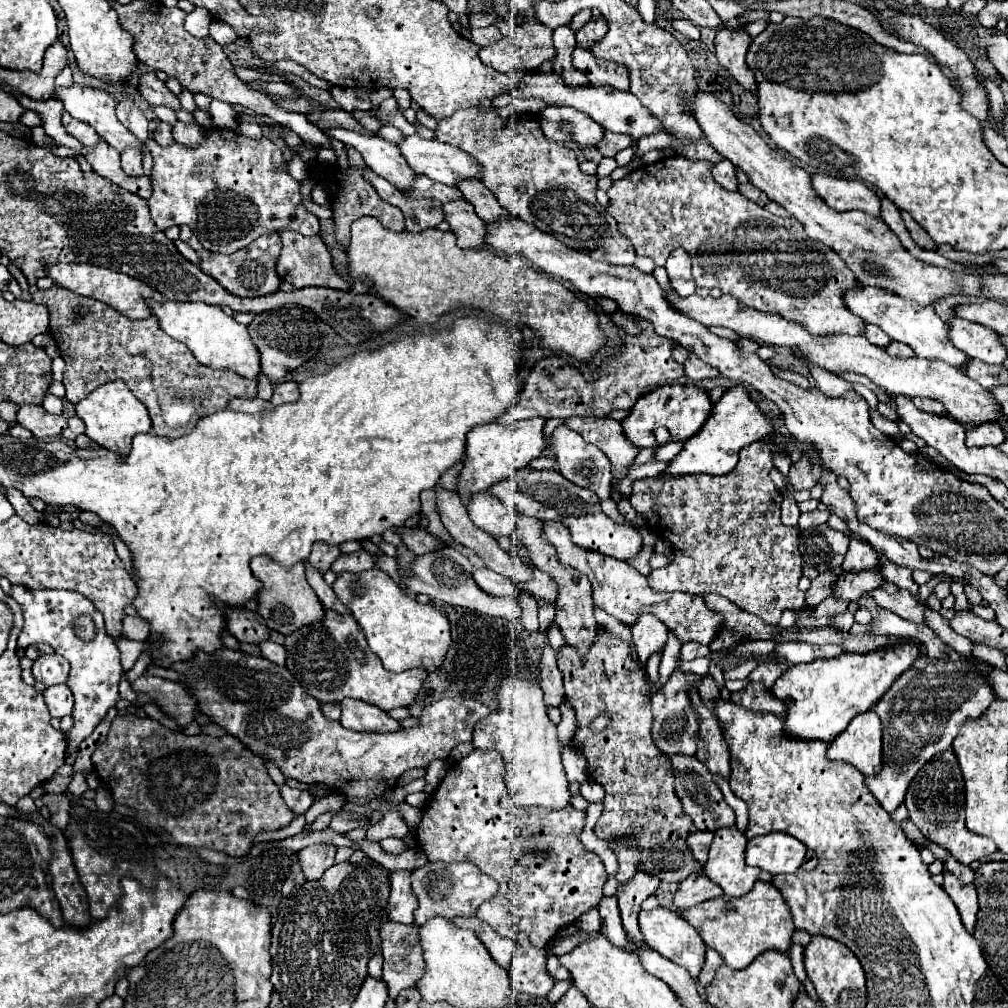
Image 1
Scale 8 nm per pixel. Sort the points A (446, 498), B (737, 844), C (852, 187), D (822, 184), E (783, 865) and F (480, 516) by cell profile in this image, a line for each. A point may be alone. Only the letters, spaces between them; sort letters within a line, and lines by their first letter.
A
B
C D
E
F

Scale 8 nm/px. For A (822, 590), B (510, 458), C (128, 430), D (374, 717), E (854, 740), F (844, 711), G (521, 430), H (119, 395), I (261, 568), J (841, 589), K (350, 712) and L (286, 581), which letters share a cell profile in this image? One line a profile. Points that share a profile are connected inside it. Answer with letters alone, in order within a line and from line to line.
A
B G
C H
D K
E
F
I L
J

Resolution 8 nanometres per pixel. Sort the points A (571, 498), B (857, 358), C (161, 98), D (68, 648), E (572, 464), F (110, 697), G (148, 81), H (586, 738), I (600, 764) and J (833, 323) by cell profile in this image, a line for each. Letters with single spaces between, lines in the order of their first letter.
A
B
C G
D F
E
H I
J

